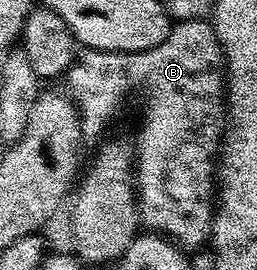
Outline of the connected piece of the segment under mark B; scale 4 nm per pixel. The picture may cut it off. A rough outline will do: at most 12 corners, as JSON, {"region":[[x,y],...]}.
{"region":[[209,19],[160,46],[83,51],[64,83],[82,134],[133,92],[141,223],[183,249],[214,227],[226,131]]}

